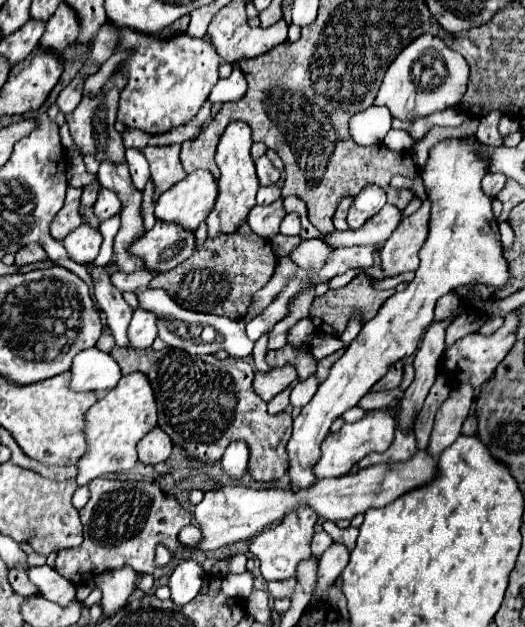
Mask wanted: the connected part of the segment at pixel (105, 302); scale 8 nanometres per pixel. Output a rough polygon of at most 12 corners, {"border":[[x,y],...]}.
{"border":[[84,267],[116,345],[128,347],[132,307],[112,285],[108,267]]}

